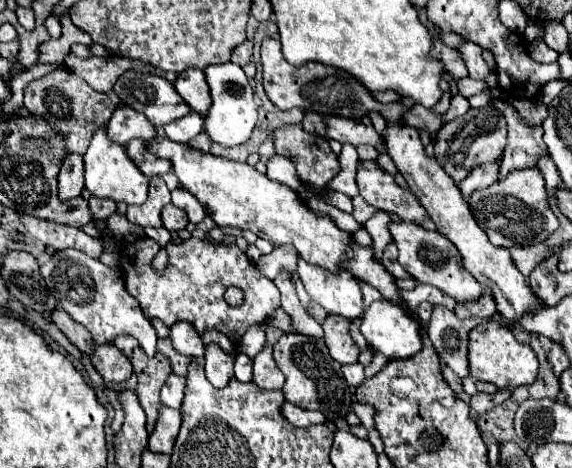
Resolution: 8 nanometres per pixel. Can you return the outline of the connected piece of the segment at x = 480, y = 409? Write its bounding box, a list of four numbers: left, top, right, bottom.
[470,391,510,413]

